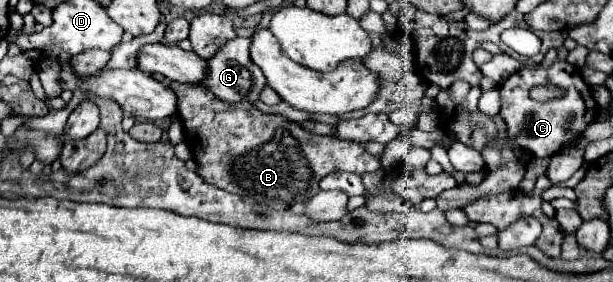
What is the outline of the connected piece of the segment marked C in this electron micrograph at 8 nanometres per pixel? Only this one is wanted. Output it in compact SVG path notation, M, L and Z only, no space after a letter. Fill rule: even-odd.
M555 60L551 66L521 68L515 74L511 74L505 82L499 84L499 92L501 92L501 116L507 122L509 138L515 142L517 148L531 150L535 156L547 156L547 154L559 152L567 140L569 130L577 132L579 136L581 130L585 130L585 126L597 114L597 112L587 114L589 108L585 104L583 92L587 94L589 88L581 80L579 68L563 60ZM541 84L555 84L563 96L547 100L547 102L531 100L529 90Z

